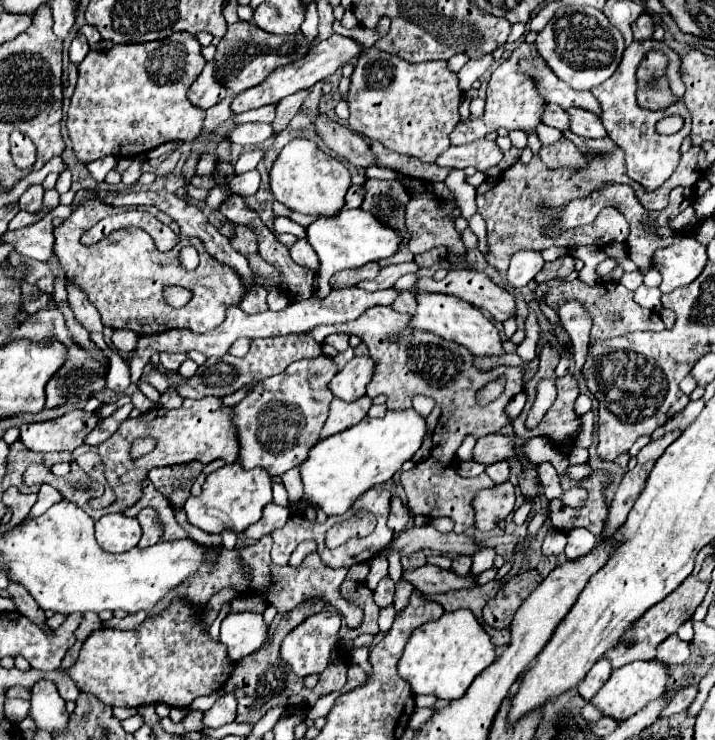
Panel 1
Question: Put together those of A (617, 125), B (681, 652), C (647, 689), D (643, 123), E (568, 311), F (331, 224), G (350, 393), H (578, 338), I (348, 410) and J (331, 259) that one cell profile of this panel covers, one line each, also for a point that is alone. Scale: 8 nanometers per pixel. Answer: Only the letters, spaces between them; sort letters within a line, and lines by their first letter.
A D
B
C
E H
F J
G
I

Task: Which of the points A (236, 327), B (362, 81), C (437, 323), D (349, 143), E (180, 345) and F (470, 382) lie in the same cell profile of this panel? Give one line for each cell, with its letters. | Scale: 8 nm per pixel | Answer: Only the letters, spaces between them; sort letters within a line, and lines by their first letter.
A E
B
C
D
F

